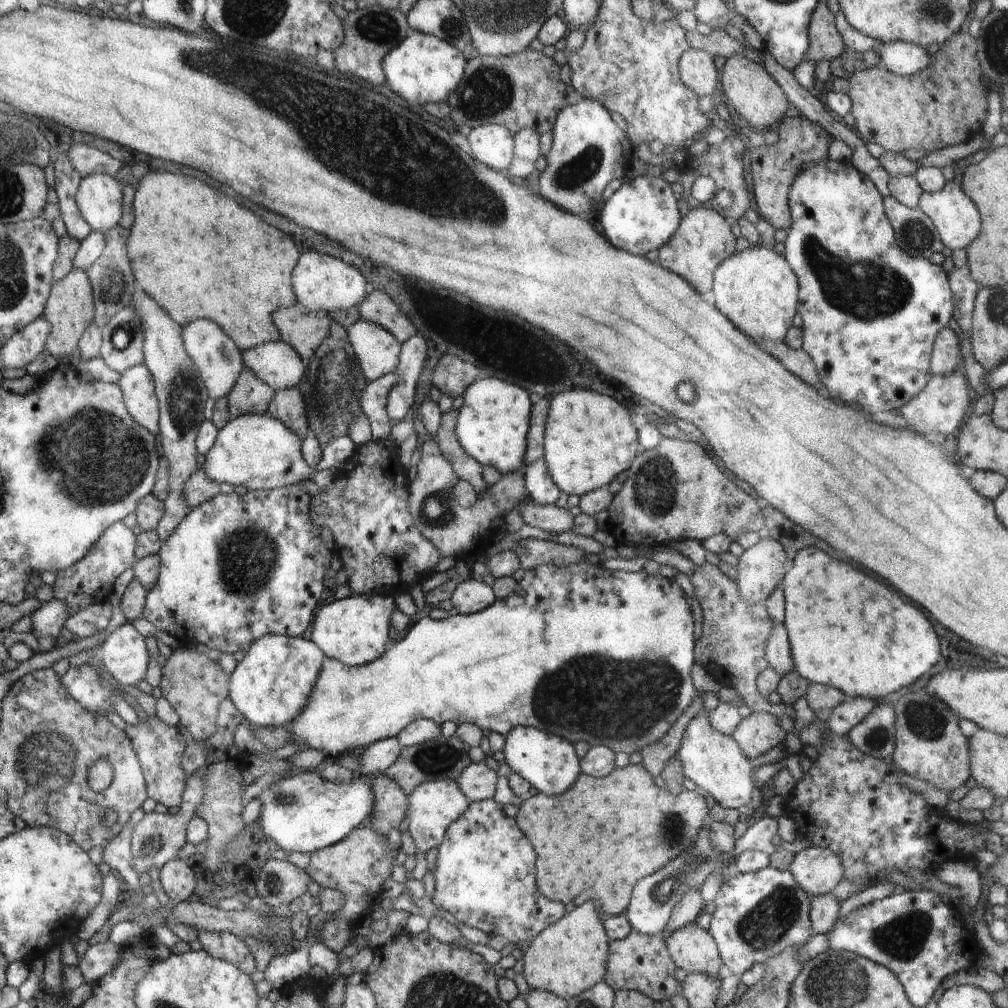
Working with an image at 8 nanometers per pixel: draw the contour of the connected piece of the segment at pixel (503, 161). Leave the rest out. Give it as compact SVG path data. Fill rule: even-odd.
M484 124L469 134L470 150L482 164L507 173L514 158L515 137L504 125Z

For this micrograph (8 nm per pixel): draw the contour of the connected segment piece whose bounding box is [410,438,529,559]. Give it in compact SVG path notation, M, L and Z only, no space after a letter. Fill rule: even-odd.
M423 438L418 447L421 453L416 479L411 483L410 509L411 516L418 529L432 544L439 548L440 558L461 558L473 549L482 550L485 543L494 537L491 525L498 517L503 518L514 510L520 502L528 501L523 472L508 472L500 480L487 486L484 492L478 492L476 502L470 508L462 508L455 499L455 484L459 475L454 466L440 452L436 440Z

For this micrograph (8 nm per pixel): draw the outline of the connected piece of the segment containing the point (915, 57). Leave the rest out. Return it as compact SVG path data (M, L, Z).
M908 42L878 43L875 50L880 56L880 66L897 75L912 76L932 64L925 48Z

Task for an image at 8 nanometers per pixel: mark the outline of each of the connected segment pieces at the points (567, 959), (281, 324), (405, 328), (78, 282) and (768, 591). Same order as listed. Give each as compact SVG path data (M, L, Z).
M594 900L584 904L578 902L572 912L531 940L523 958L523 974L530 989L548 990L568 1001L602 982L606 972L606 954L610 954L606 933L594 910Z
M300 304L296 308L280 308L276 312L276 328L280 328L282 340L288 343L307 364L318 350L318 344L323 344L328 337L328 328L331 328L330 316L326 311L302 312Z
M380 290L368 294L368 298L358 304L358 310L360 319L387 329L397 341L400 341L400 344L406 343L416 334L412 322L400 312L398 304Z
M75 268L74 272L66 276L64 280L55 281L55 287L52 289L51 298L48 299L44 316L51 321L53 326L47 350L56 358L78 350L84 334L97 320L96 294L89 272Z
M770 537L759 539L752 548L743 550L736 566L739 592L749 604L765 604L782 584L786 550Z

